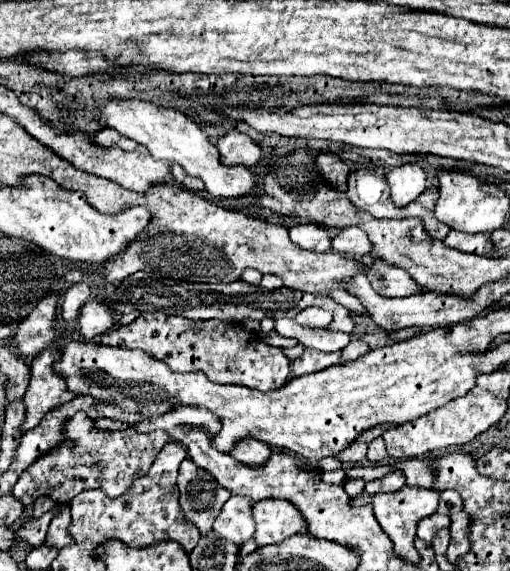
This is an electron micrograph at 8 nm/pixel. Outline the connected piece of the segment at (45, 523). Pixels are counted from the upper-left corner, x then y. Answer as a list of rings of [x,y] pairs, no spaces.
[[[56,505],[56,509],[52,509],[52,511],[46,513],[44,517],[40,517],[40,519],[32,519],[28,525],[24,525],[24,527],[16,533],[16,537],[22,539],[22,541],[26,541],[26,543],[32,545],[32,547],[42,545],[42,543],[46,541],[46,533],[48,533],[50,521],[54,519],[54,513],[58,515],[58,509],[62,509],[62,507],[64,507],[64,505]]]

